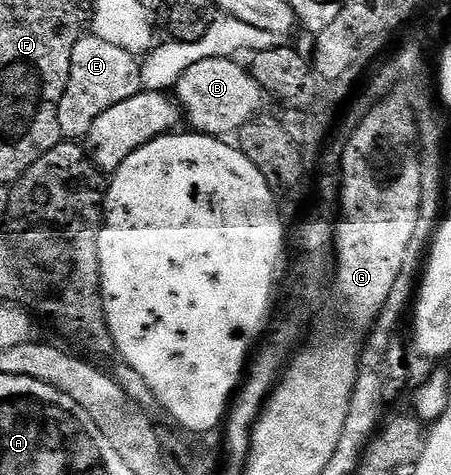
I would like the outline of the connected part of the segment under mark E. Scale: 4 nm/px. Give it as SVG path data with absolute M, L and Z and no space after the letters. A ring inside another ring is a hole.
M82 34L73 46L71 73L57 106L62 136L69 141L84 140L91 125L95 125L96 119L103 117L111 105L119 105L119 101L125 101L140 90L141 64L138 56L127 53L127 49L119 49L119 45L110 45L98 35Z

